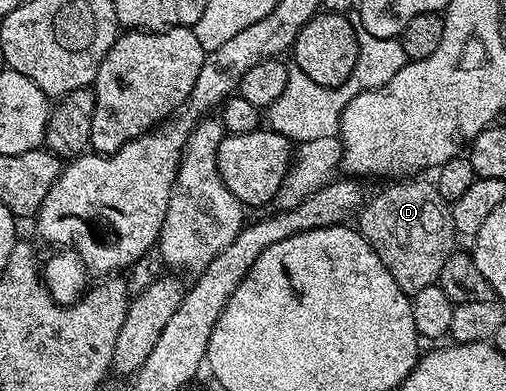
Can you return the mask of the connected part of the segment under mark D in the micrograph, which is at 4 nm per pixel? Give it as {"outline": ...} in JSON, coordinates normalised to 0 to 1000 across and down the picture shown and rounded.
{"outline":[[[789,458],[767,471],[773,476],[753,486],[735,514],[731,506],[706,547],[709,593],[725,614],[729,632],[745,642],[745,662],[761,673],[769,703],[785,714],[785,734],[792,734],[792,744],[800,744],[806,754],[832,744],[832,734],[862,726],[872,703],[872,683],[879,683],[879,662],[887,662],[887,652],[903,637],[899,575],[891,565],[885,527],[868,496],[868,481],[860,476],[858,460],[828,460],[836,458]]]}

